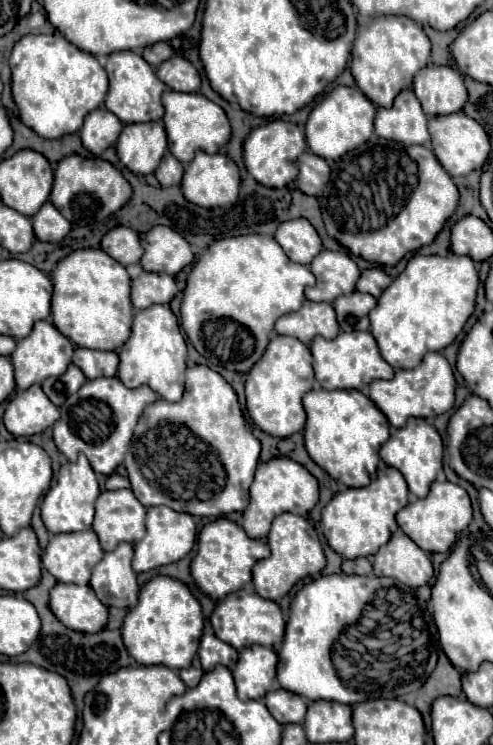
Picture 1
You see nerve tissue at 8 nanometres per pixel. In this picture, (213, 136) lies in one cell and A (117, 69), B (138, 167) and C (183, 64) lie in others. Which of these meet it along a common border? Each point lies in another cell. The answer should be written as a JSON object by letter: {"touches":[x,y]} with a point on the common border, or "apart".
{"A":{"touches":[162,103]},"B":{"touches":[166,135]},"C":{"touches":[181,91]}}

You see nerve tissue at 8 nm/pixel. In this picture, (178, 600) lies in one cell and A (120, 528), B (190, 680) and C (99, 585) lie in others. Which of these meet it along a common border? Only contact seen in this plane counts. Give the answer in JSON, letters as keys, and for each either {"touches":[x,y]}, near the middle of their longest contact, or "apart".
{"A":"apart","B":{"touches":[188,666]},"C":{"touches":[137,600]}}

